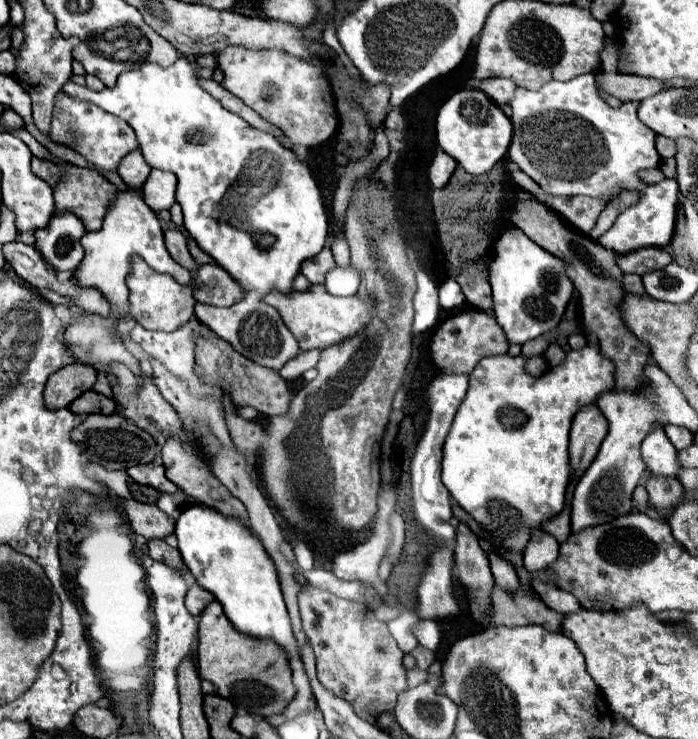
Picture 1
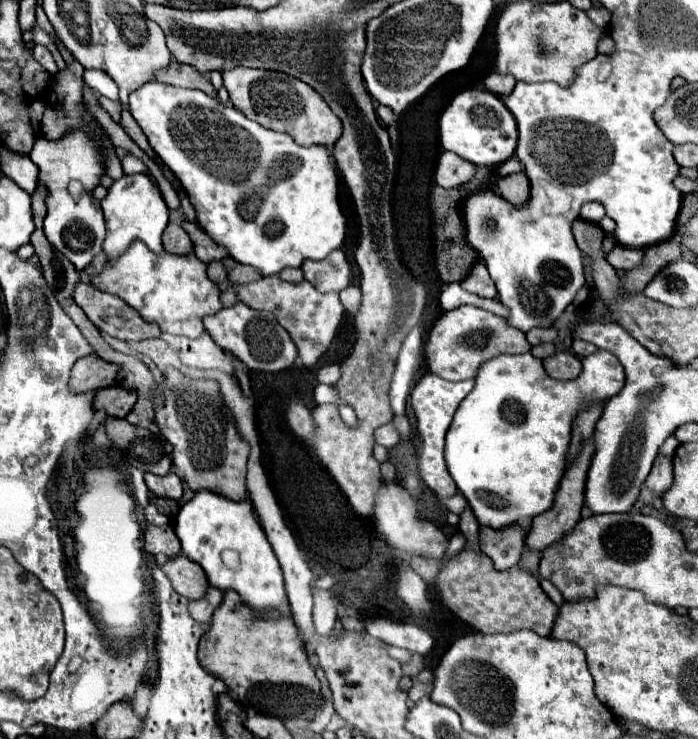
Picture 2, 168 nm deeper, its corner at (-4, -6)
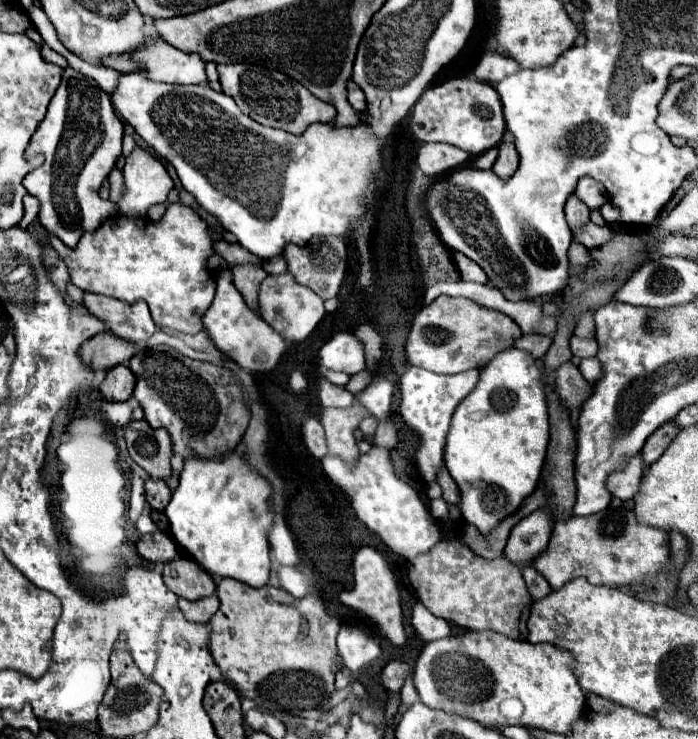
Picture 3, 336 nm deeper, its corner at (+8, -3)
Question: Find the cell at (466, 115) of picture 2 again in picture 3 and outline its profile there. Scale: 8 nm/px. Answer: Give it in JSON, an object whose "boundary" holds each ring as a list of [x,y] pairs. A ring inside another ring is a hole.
{"boundary":[[[450,79],[436,87],[430,87],[422,93],[412,109],[410,133],[422,141],[438,141],[456,145],[470,155],[480,155],[502,141],[506,131],[506,123],[502,117],[502,103],[496,89],[488,83],[474,79]]]}

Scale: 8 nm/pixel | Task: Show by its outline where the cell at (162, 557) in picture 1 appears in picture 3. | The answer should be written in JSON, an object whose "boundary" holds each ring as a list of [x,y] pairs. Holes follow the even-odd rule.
{"boundary":[[[172,559],[164,563],[164,583],[178,597],[190,601],[216,595],[214,579],[192,559]]]}

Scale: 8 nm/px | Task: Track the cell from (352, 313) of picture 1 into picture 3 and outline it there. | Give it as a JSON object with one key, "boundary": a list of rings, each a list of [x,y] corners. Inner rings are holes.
{"boundary":[[[290,273],[268,275],[262,281],[258,301],[260,301],[260,313],[266,319],[266,323],[272,325],[286,341],[290,339],[292,343],[304,341],[314,331],[314,327],[320,323],[320,319],[326,315],[324,301],[312,289],[298,285]]]}

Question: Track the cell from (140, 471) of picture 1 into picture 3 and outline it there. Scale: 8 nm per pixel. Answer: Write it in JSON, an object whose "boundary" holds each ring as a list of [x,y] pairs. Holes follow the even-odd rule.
{"boundary":[[[150,479],[150,481],[146,483],[146,501],[148,501],[148,505],[150,505],[152,509],[164,511],[166,505],[170,503],[170,499],[172,499],[172,493],[170,493],[170,489],[166,487],[164,481],[154,481],[154,479]]]}

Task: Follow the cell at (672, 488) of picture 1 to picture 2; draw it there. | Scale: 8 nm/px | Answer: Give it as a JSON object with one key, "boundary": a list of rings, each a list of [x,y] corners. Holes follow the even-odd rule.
{"boundary":[[[658,456],[656,462],[654,462],[654,468],[652,472],[648,474],[646,478],[646,486],[656,492],[658,496],[662,496],[666,490],[670,490],[674,482],[674,470],[672,470],[672,460],[670,458],[664,458],[664,456]]]}

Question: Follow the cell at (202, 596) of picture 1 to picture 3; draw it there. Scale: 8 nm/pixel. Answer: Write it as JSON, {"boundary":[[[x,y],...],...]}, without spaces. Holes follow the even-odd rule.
{"boundary":[[[216,595],[198,599],[198,601],[178,599],[178,607],[180,607],[180,611],[184,613],[184,617],[186,617],[188,621],[194,621],[194,623],[208,623],[210,617],[218,611],[220,599],[218,599]]]}

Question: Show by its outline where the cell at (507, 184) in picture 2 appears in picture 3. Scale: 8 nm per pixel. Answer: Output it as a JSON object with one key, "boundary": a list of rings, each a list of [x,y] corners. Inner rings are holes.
{"boundary":[[[500,143],[500,155],[498,155],[492,171],[498,177],[508,179],[508,177],[512,177],[516,167],[518,167],[518,151],[516,151],[514,143]]]}

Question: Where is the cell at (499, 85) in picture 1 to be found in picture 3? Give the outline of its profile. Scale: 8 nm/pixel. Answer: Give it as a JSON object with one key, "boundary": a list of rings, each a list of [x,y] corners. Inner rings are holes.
{"boundary":[[[484,51],[480,61],[474,67],[476,79],[486,81],[490,85],[496,85],[502,79],[506,79],[508,75],[518,73],[518,71],[520,71],[520,65],[514,59],[498,53],[498,51]]]}

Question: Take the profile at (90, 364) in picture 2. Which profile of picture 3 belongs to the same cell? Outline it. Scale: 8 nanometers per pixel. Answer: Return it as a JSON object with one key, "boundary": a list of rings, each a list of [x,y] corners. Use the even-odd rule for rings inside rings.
{"boundary":[[[110,331],[98,333],[80,347],[80,357],[84,363],[90,363],[94,371],[110,369],[122,363],[128,363],[136,353],[136,343],[116,337]]]}

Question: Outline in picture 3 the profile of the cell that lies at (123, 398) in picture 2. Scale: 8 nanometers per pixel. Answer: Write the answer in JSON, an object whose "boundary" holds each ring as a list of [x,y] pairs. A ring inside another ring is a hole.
{"boundary":[[[118,365],[108,369],[106,379],[100,385],[100,391],[108,401],[126,401],[134,391],[134,383],[134,373],[126,365]]]}

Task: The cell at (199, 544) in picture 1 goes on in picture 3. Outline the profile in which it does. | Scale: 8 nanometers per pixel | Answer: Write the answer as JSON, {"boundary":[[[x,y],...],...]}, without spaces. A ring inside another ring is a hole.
{"boundary":[[[236,449],[220,459],[186,459],[180,483],[164,513],[174,539],[212,577],[232,577],[250,587],[262,587],[270,575],[268,533],[274,525],[270,495],[268,479],[248,465],[244,451]]]}

